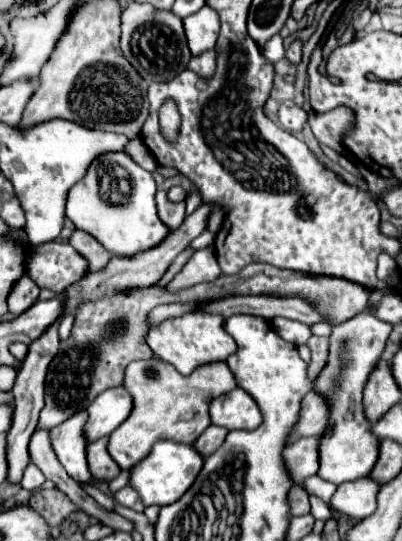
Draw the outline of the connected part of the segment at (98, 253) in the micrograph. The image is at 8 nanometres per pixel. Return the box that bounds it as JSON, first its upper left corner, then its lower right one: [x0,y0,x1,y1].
[68,229,112,271]

